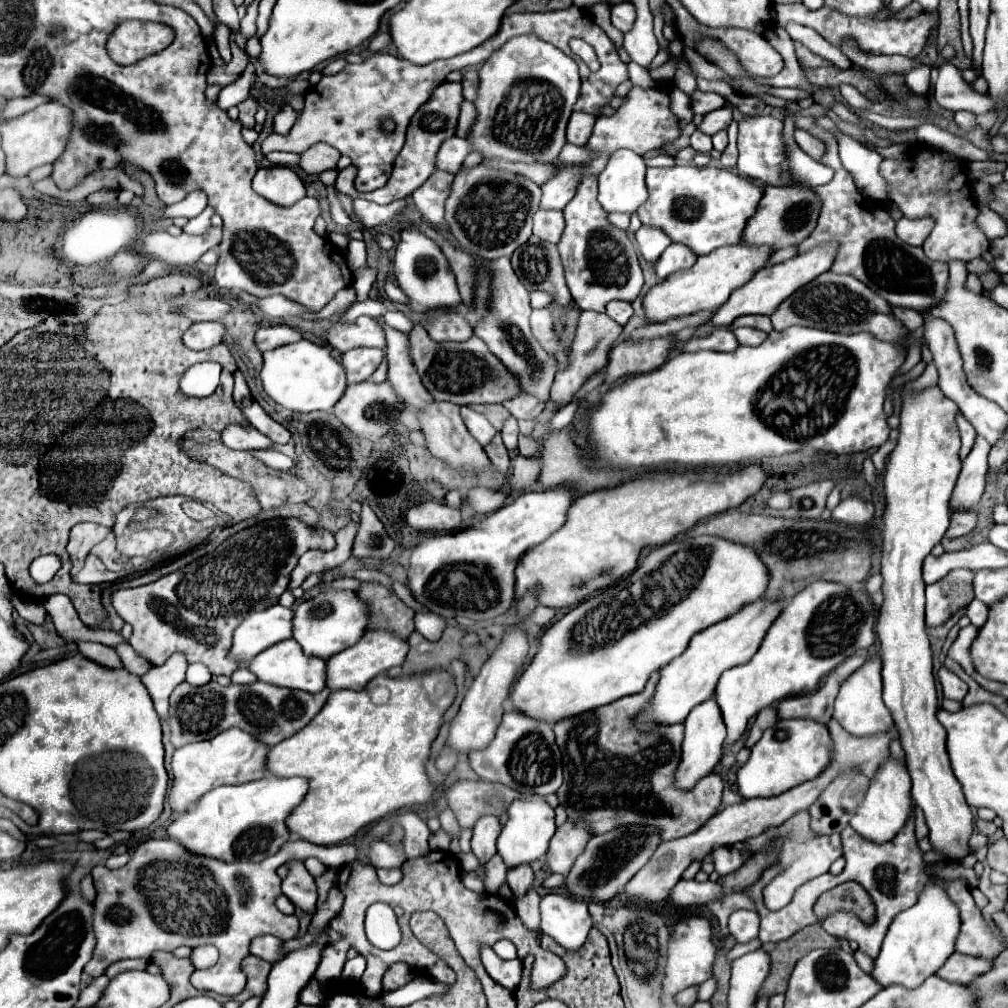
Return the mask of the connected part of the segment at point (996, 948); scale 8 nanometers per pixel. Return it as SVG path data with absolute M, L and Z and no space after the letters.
M958 880L944 884L954 904L960 908L962 928L956 940L956 952L978 956L978 958L992 958L994 954L1004 950L1004 942L1000 942L994 932L984 922L980 910L976 908L968 886Z

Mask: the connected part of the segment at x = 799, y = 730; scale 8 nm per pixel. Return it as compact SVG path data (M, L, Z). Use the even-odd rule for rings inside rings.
M810 718L778 720L752 746L748 762L738 770L738 790L744 798L778 796L806 780L818 778L818 774L822 774L822 770L830 764L832 752L834 746L828 726L822 726Z

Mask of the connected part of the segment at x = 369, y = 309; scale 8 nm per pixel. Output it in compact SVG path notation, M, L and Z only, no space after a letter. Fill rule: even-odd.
M364 300L364 302L356 302L344 316L342 316L342 322L354 322L354 318L362 316L362 314L368 314L368 316L382 316L386 312L386 306L378 300Z

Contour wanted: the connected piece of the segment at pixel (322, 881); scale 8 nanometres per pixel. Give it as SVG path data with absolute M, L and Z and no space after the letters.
M326 868L326 872L316 878L316 886L318 886L318 906L322 906L322 902L326 902L326 894L336 884L336 880L338 880L338 870L336 868Z

